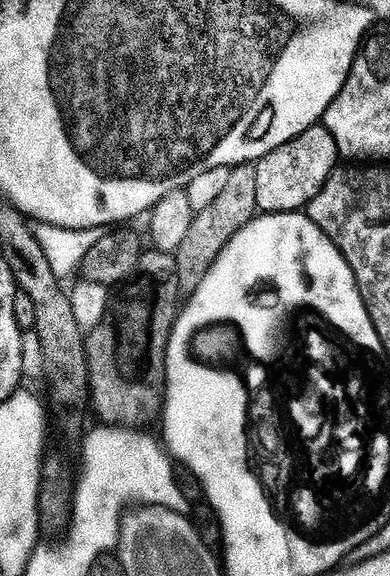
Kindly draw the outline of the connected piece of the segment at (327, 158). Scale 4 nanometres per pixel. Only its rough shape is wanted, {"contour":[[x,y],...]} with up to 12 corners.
{"contour":[[313,126],[255,161],[264,214],[300,212],[337,167]]}

